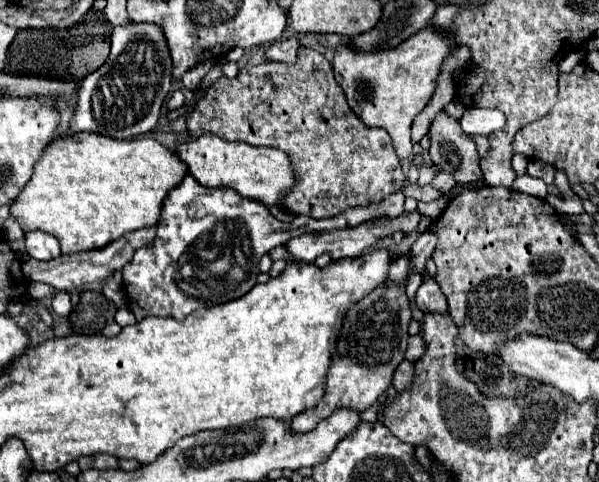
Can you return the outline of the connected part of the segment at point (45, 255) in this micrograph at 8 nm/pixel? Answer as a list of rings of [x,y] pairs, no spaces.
[[[30,231],[26,235],[26,253],[38,261],[50,261],[60,257],[60,243],[44,231]]]

